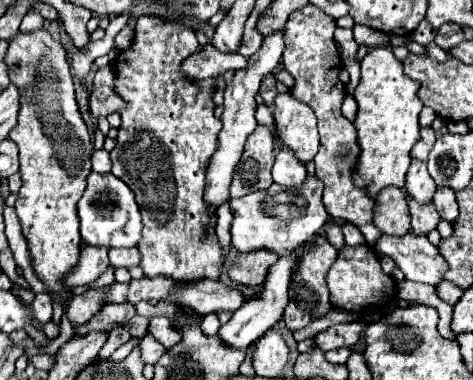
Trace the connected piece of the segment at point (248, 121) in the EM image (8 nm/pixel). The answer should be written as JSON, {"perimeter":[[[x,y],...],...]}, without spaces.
{"perimeter":[[[276,32],[276,36],[268,36],[268,40],[262,42],[260,50],[248,58],[248,66],[242,70],[236,70],[236,76],[232,80],[230,86],[226,86],[226,94],[224,94],[224,112],[222,112],[222,124],[224,128],[218,134],[218,148],[212,154],[212,160],[208,164],[208,180],[206,180],[206,190],[204,190],[204,200],[206,206],[214,212],[216,208],[220,208],[226,200],[228,200],[228,188],[232,184],[232,174],[236,164],[240,162],[240,156],[244,152],[244,144],[250,132],[254,132],[256,128],[256,118],[254,118],[254,110],[256,110],[256,100],[254,96],[258,94],[260,82],[266,74],[270,74],[280,58],[282,58],[282,50],[284,50],[284,34]]]}

